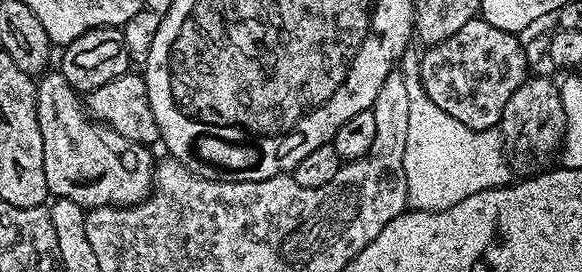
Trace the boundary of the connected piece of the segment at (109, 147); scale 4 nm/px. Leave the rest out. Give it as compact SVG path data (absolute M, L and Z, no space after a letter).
M53 70L40 77L37 108L43 145L45 148L55 148L55 156L59 156L59 172L63 172L63 176L67 176L67 172L75 172L75 168L83 168L83 172L99 172L99 168L106 166L111 152L115 152L117 132L94 121L82 101L77 99L79 94L60 71Z

